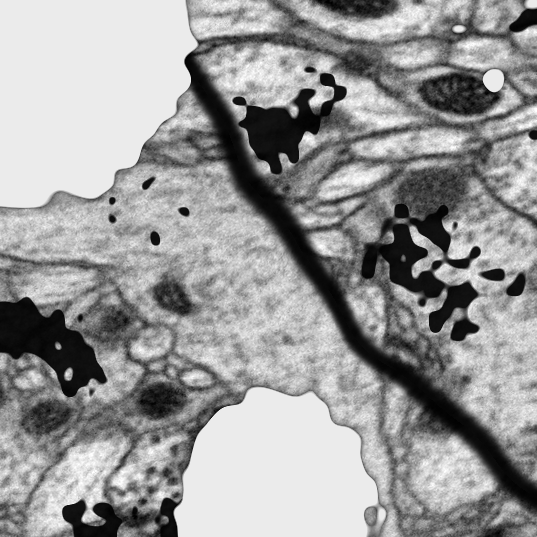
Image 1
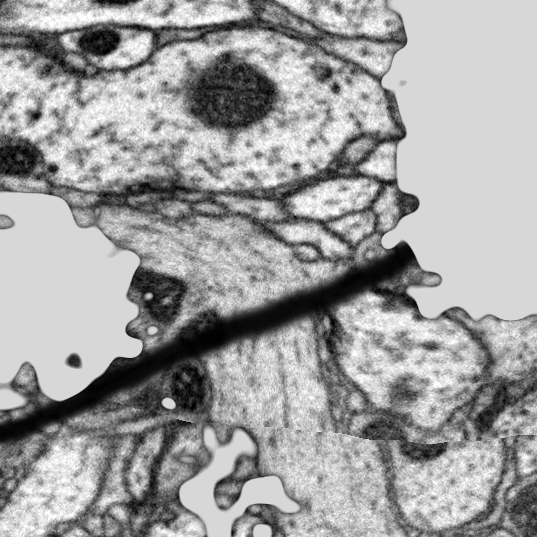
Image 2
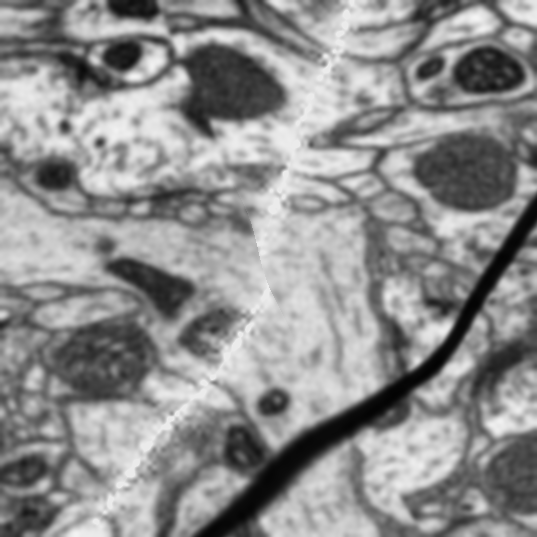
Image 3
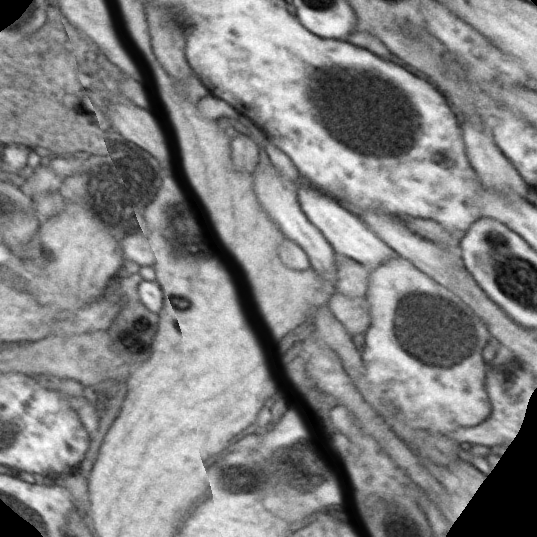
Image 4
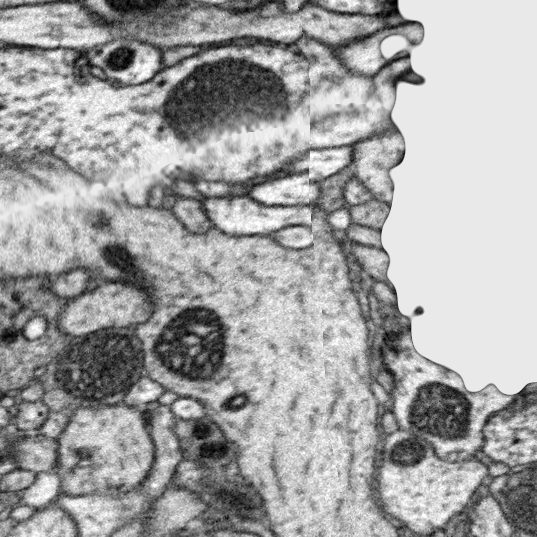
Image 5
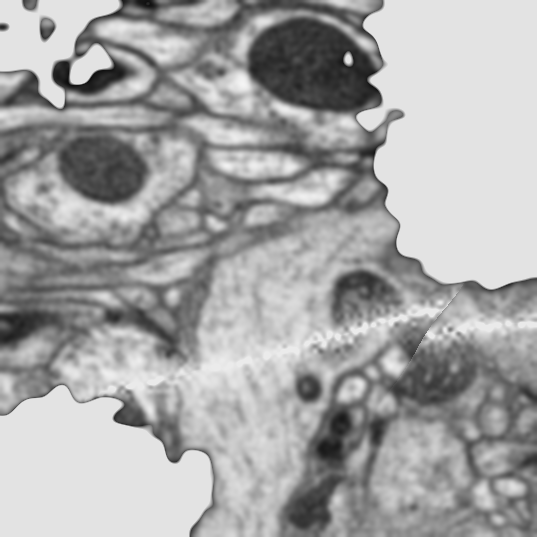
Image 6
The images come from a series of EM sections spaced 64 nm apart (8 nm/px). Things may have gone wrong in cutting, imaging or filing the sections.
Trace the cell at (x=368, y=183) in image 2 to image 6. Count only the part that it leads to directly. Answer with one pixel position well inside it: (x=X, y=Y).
(x=251, y=166)

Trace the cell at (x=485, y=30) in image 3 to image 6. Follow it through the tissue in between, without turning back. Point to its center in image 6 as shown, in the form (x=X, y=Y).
(x=168, y=48)

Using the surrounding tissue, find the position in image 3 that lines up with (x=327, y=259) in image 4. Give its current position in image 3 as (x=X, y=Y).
(x=329, y=189)

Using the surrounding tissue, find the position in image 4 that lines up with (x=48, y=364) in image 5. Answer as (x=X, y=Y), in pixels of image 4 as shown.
(x=91, y=156)

